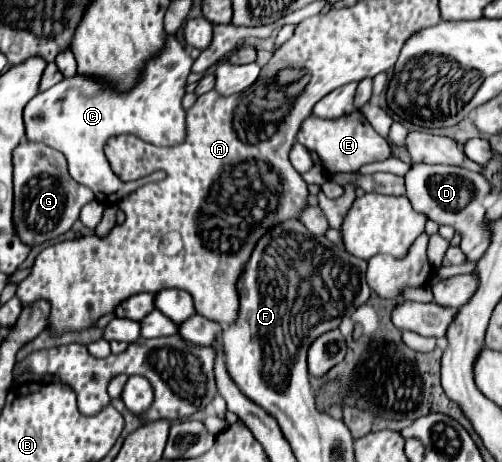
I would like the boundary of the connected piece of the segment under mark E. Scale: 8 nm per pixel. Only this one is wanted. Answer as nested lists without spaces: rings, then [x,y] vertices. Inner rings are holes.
[[[353,110],[351,114],[337,118],[337,120],[323,120],[317,116],[309,116],[299,134],[297,142],[307,146],[311,152],[317,152],[317,156],[323,160],[323,166],[327,172],[357,172],[363,164],[379,162],[391,156],[391,148],[383,136],[379,136],[369,120],[359,112]]]

